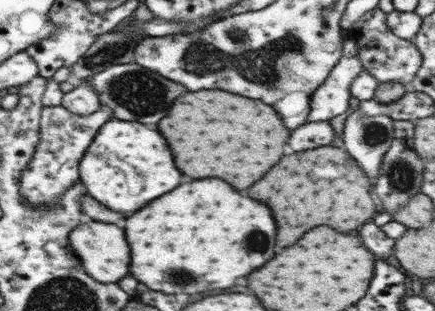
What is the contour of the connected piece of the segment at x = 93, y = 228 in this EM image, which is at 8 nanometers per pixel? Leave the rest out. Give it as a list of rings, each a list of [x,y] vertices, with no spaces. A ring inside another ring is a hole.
[[[100,222],[80,223],[74,230],[68,233],[68,244],[70,250],[81,262],[81,269],[89,278],[94,278],[95,282],[116,283],[120,278],[128,274],[128,262],[130,262],[130,252],[124,240],[124,232],[112,224],[100,224]]]

